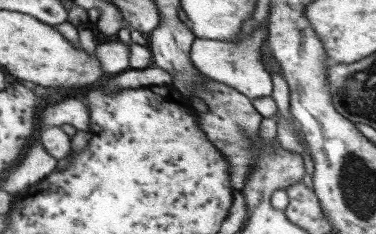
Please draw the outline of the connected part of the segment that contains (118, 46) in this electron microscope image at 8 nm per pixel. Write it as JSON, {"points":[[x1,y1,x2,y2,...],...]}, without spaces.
{"points":[[117,38,99,40,95,46,95,57,100,63,102,76,118,75,130,68,128,46]]}

